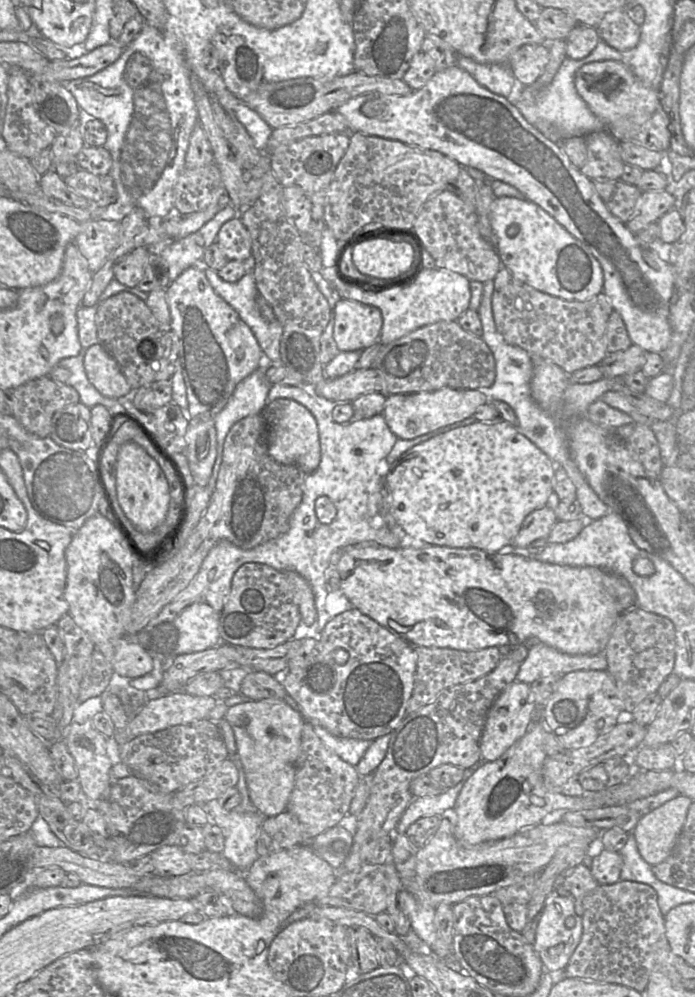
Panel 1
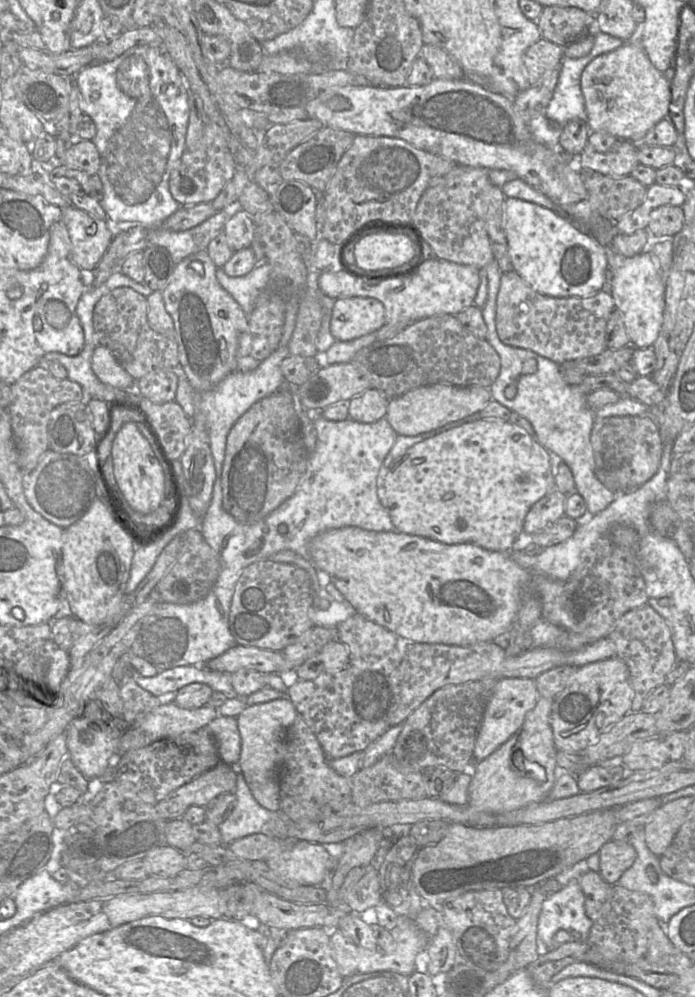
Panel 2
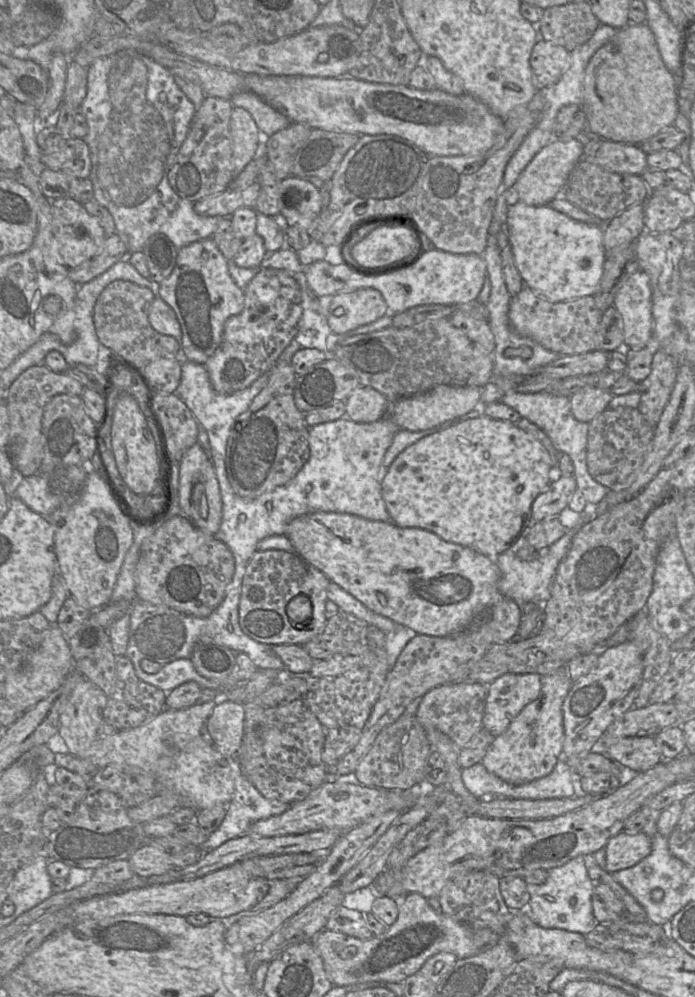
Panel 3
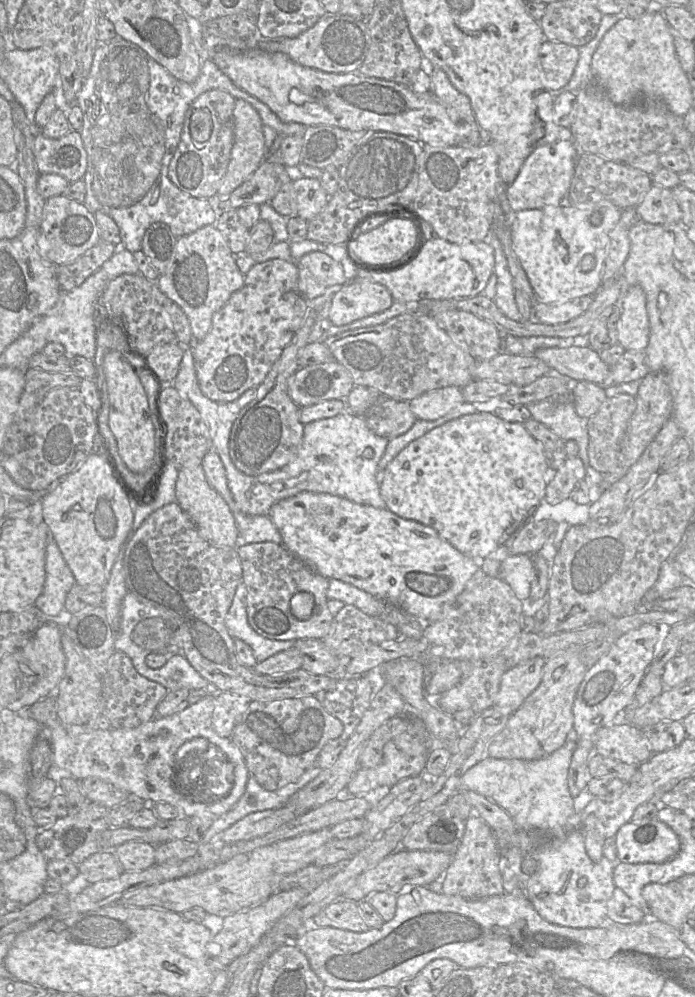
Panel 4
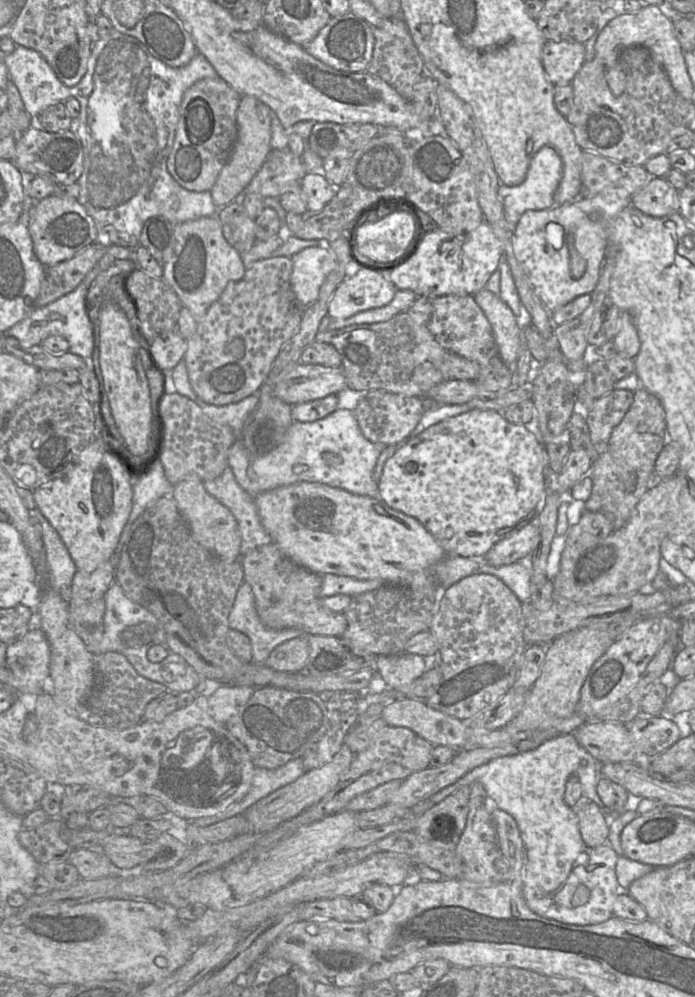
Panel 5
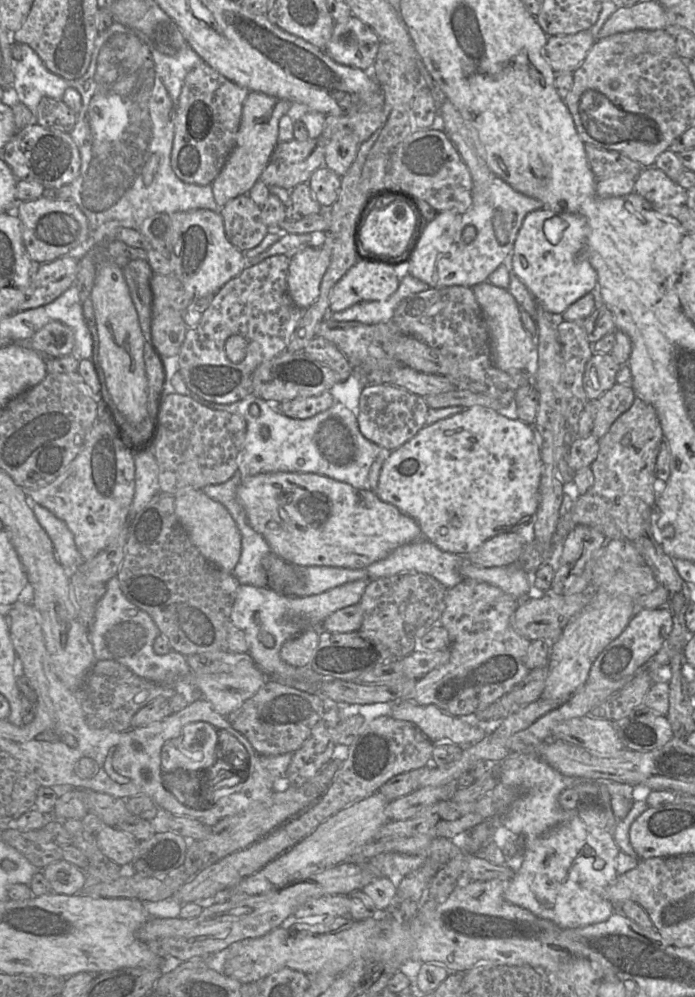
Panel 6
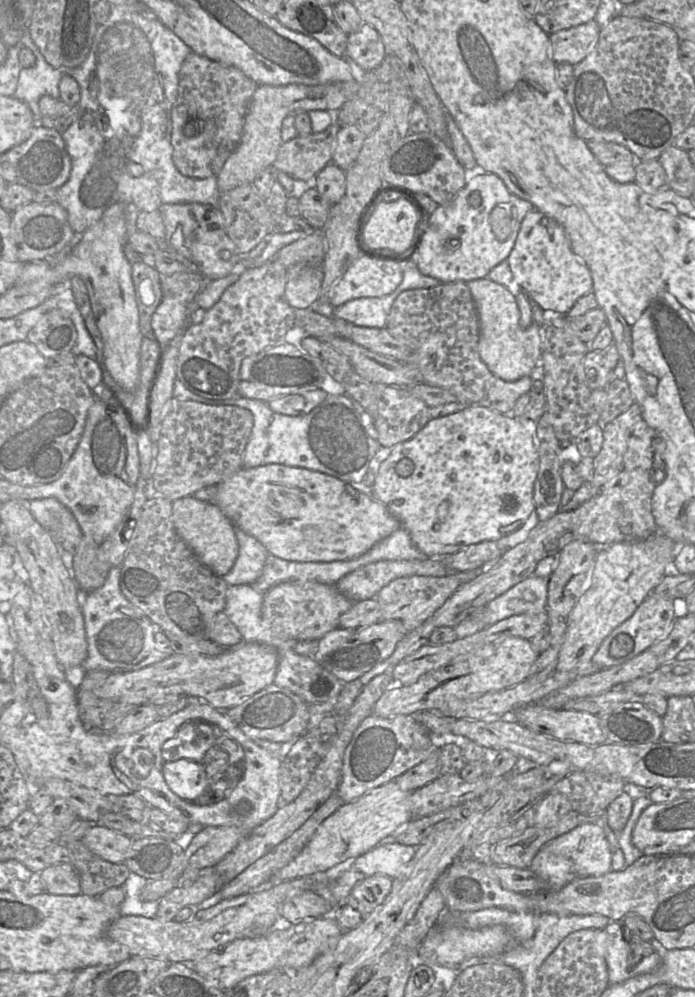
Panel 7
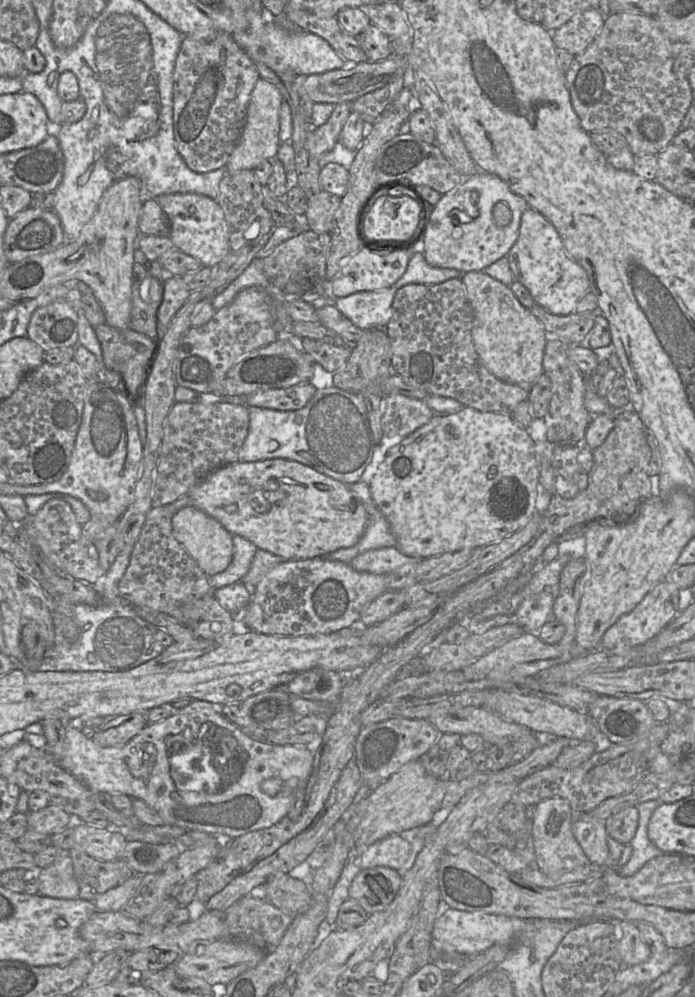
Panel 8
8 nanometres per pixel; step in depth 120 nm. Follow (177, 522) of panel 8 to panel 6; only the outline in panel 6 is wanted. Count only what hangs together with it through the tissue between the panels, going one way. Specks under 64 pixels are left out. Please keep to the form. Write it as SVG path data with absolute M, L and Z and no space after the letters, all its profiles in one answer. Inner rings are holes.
M186 489L175 495L175 513L199 552L215 566L232 572L241 554L241 534L228 510L209 498L202 489Z

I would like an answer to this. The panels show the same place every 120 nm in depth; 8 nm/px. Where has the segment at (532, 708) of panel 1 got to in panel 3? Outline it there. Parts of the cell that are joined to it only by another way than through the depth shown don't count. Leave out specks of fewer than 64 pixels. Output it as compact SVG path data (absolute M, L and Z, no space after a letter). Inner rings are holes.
M505 673L488 685L482 727L493 737L502 734L511 721L541 691L538 673Z

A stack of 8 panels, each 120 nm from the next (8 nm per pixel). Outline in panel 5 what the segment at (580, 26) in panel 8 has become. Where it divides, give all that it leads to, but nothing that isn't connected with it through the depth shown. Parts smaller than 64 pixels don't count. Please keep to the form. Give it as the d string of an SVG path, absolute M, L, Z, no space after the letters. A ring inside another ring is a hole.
M546 41L542 49L542 64L548 80L554 86L571 84L585 62L585 45L569 41Z

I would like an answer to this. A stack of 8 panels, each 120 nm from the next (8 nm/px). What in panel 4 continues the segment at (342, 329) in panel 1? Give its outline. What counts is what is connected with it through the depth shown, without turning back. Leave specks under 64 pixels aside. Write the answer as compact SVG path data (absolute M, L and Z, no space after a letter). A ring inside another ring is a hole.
M357 276L334 294L328 319L332 325L346 325L387 310L393 302L386 286Z

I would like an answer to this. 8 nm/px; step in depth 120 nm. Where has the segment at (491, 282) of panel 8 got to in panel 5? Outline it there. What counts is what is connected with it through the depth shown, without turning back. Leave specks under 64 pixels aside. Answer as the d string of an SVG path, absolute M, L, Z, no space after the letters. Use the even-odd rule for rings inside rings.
M483 288L473 296L492 327L501 360L506 366L514 366L521 341L519 321L499 295Z

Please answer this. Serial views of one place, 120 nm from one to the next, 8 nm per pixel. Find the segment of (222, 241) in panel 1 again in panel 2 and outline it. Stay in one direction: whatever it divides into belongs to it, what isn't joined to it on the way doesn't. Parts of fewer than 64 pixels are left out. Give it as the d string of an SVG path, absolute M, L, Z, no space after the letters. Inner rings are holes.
M240 207L233 208L231 216L223 226L230 248L235 252L250 247L254 239L254 220Z

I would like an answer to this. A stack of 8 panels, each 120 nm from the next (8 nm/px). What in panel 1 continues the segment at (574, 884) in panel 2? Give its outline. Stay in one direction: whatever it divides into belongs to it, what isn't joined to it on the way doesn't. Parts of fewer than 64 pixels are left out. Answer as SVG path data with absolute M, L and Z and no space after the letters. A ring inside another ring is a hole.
M554 890L545 901L545 907L538 923L535 941L532 946L543 963L545 970L555 974L557 981L566 978L563 977L563 970L580 943L582 934L582 918L575 913L574 898L572 896L559 896Z

